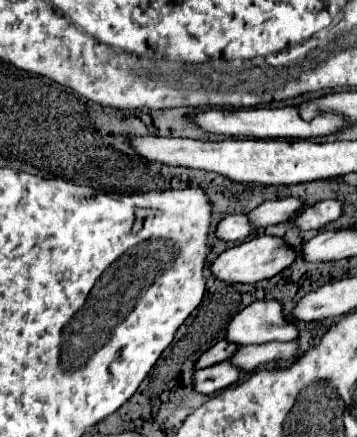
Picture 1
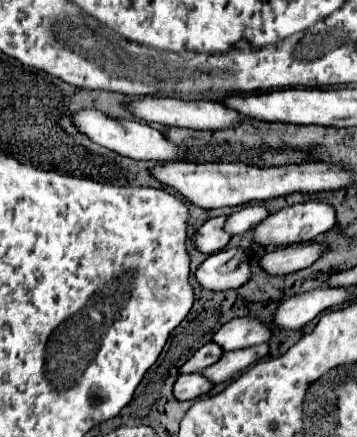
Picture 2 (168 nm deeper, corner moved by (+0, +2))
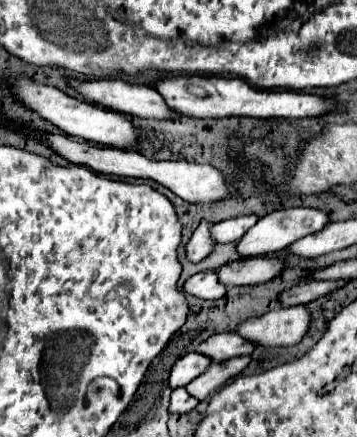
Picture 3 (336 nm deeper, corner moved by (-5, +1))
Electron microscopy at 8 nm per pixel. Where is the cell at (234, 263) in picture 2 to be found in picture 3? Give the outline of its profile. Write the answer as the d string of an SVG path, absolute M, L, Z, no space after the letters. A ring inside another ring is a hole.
M199 272L183 284L183 290L201 300L219 300L227 292L227 286L217 280L215 272Z

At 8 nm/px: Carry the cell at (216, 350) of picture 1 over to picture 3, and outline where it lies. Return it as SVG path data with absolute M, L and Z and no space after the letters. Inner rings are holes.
M191 352L191 354L185 354L183 358L179 358L171 372L169 372L169 386L171 388L179 388L179 386L187 386L191 380L195 380L199 374L205 372L205 368L209 366L209 358L197 354L197 352Z

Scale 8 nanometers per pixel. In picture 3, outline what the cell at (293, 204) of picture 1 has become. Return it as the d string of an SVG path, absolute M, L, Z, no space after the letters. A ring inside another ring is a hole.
M237 216L231 220L223 220L219 224L213 224L213 242L215 244L227 244L237 242L241 236L257 222L257 216Z

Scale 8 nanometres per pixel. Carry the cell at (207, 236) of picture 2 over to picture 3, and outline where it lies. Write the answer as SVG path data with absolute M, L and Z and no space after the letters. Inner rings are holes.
M201 222L201 226L193 232L191 240L187 242L185 246L185 252L187 252L187 260L189 262L199 262L203 260L211 250L213 250L213 240L209 236L209 224L207 222Z

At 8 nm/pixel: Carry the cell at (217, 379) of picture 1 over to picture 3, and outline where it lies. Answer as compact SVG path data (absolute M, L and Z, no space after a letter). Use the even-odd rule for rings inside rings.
M175 388L171 394L171 404L169 404L169 412L171 414L187 414L191 412L199 402L187 394L185 388Z

